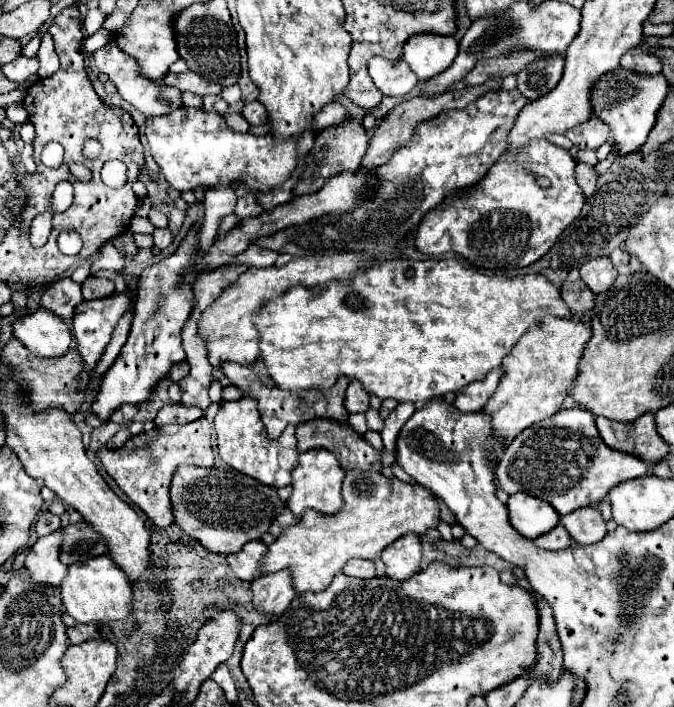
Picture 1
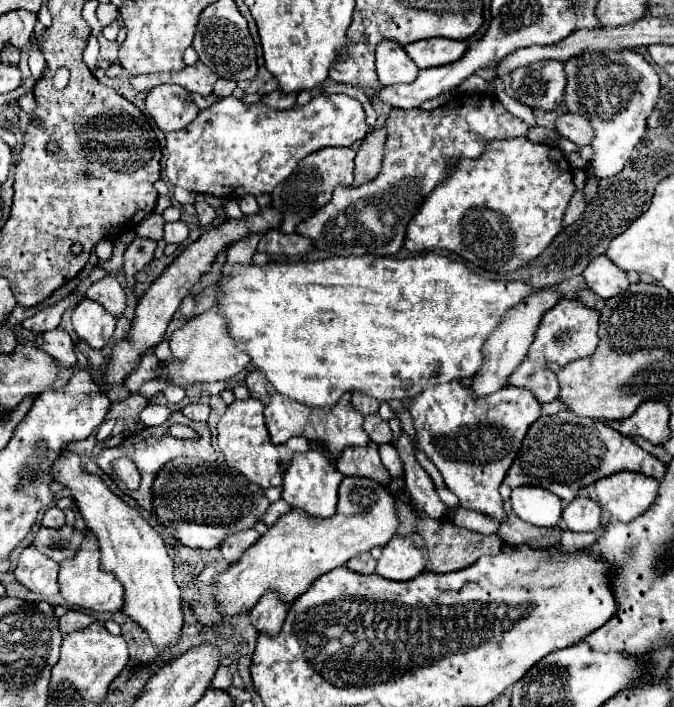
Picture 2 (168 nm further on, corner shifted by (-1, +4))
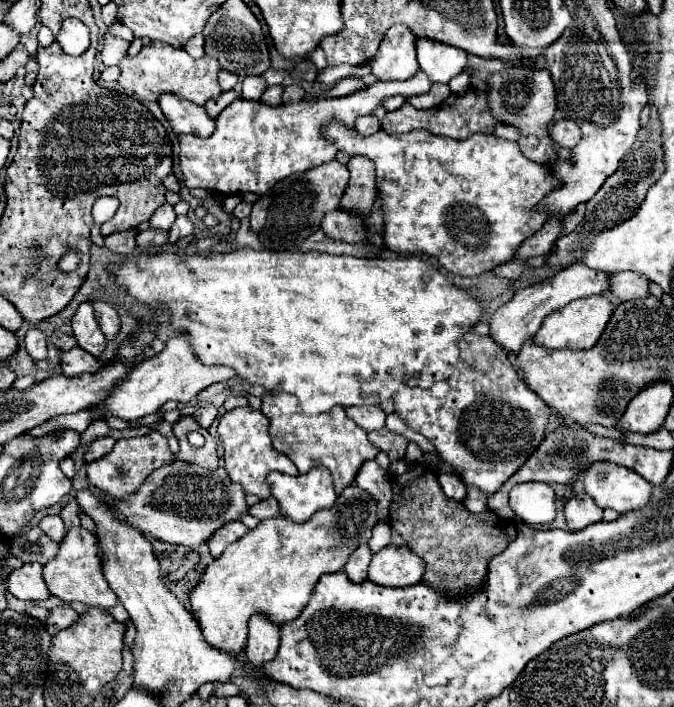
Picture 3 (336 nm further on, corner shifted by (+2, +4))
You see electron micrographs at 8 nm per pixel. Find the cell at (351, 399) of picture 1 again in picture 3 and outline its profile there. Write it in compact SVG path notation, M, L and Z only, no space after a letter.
M352 406L346 408L348 418L352 418L360 428L372 432L372 430L380 430L386 424L386 414L380 406Z

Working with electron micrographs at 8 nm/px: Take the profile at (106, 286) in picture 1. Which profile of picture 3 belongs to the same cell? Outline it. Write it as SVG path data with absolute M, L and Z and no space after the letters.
M94 300L94 312L96 312L96 320L100 324L100 330L104 332L106 340L114 340L120 332L120 316L114 310L112 304L104 302L104 300Z

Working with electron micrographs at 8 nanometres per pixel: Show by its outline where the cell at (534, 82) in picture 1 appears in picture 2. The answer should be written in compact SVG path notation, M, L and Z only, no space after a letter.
M545 60L531 66L523 66L511 74L511 88L519 94L519 100L527 106L539 106L553 110L563 102L563 90L567 86L563 62Z

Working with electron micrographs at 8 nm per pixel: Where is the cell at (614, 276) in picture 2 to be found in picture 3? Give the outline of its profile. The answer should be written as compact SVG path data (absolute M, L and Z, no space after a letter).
M618 272L612 274L612 294L620 300L638 300L650 296L650 280L644 274L636 272Z

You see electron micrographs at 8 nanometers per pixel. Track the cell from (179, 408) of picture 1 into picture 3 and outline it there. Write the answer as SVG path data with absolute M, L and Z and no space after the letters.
M202 406L194 412L194 420L202 426L202 428L210 428L210 424L216 420L218 416L218 408L216 406Z

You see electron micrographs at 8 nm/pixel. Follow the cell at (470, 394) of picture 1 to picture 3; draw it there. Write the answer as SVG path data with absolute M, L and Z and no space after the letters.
M572 264L572 266L568 266L568 270L558 270L552 278L544 280L542 284L534 284L534 286L518 290L508 304L504 304L500 310L494 312L494 316L490 320L490 336L500 346L504 346L506 352L518 352L520 346L524 344L524 340L538 332L542 320L550 312L560 310L562 306L566 306L572 300L588 298L594 294L604 294L608 290L610 290L610 274L592 270L584 264Z

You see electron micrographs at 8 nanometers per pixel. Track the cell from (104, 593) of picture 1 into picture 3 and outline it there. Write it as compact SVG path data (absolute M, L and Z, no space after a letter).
M76 526L66 532L66 536L60 542L60 550L56 558L44 564L42 570L44 582L52 596L64 600L64 602L82 602L86 606L100 606L100 608L112 608L118 598L108 586L104 574L102 574L102 560L100 560L100 546L98 538L90 534L86 528Z

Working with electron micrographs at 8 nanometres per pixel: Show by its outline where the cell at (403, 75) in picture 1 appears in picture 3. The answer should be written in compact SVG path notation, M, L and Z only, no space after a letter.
M402 24L388 28L370 66L378 80L412 78L420 70L416 62L416 36L412 30Z

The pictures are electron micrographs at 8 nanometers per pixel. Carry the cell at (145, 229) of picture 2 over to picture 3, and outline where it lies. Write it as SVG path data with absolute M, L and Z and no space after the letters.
M162 204L150 218L150 224L152 228L162 228L162 230L168 230L172 226L172 222L176 220L176 214L174 214L174 208L170 204Z

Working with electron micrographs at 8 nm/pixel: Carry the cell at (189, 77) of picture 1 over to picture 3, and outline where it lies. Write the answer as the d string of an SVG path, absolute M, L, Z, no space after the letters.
M154 42L152 46L142 48L142 52L136 58L126 56L120 62L120 68L122 68L122 76L118 78L118 84L128 96L140 102L142 100L156 102L162 94L176 94L198 106L204 106L208 98L216 98L222 92L218 86L220 64L216 62L216 58L202 56L196 60L186 50L172 48L166 42Z

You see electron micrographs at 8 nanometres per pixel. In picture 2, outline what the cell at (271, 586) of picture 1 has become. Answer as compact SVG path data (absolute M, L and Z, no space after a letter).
M275 592L263 594L259 602L251 608L251 622L259 632L267 632L271 636L279 634L289 604L283 602Z

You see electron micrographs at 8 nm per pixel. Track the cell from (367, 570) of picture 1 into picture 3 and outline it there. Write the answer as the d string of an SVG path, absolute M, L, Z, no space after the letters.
M368 544L358 546L358 550L354 550L354 552L352 552L352 556L350 556L350 560L348 560L346 568L344 568L344 572L348 574L348 578L350 578L352 582L360 584L360 582L364 582L364 580L366 580L370 558L372 558L372 552L370 552Z

